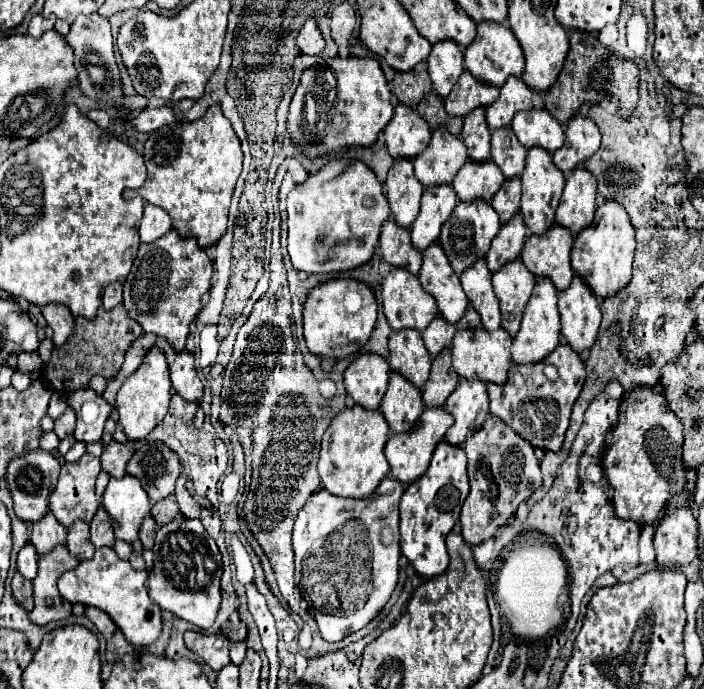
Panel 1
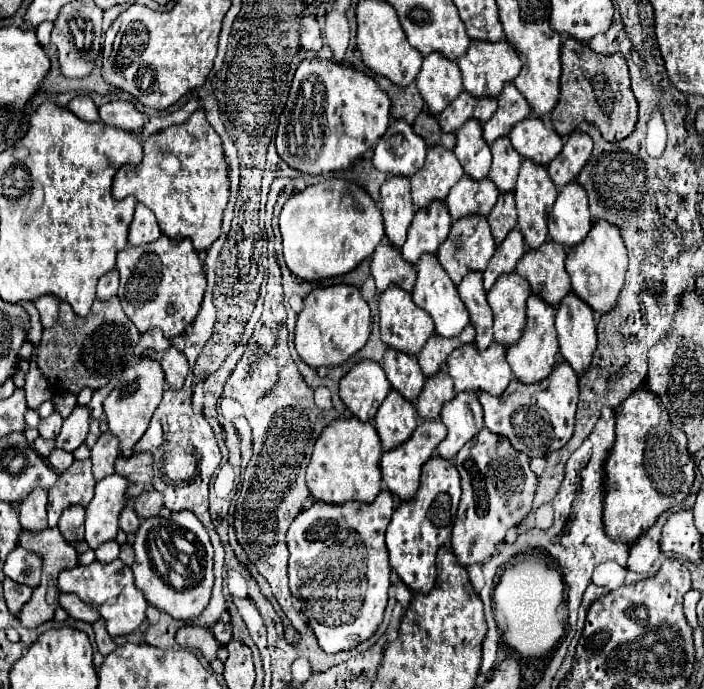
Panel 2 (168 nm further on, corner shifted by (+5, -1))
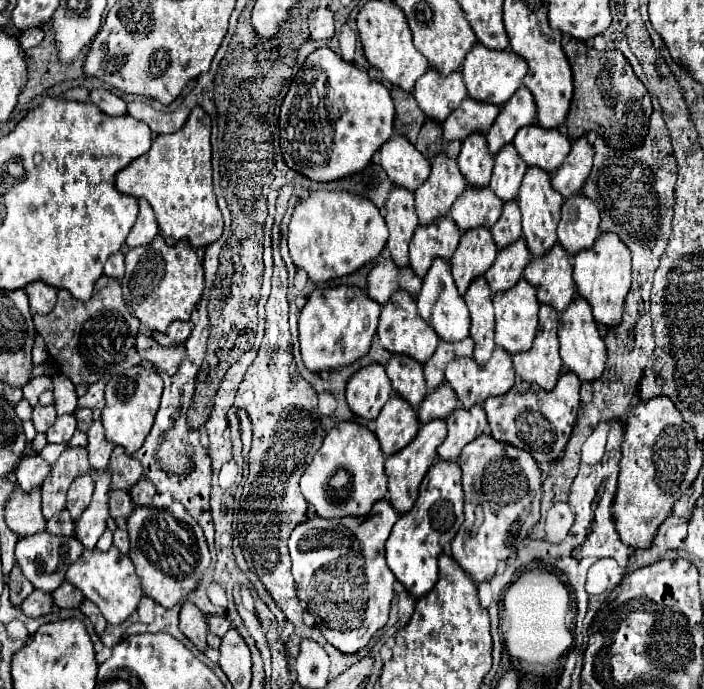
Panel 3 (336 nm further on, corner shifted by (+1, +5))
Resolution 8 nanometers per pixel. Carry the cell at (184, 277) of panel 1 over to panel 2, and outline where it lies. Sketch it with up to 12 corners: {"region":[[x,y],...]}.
{"region":[[191,240],[127,246],[117,298],[139,332],[175,338],[207,284]]}

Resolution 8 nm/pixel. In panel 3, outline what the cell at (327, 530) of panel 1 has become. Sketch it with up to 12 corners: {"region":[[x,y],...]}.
{"region":[[399,512],[311,516],[289,536],[297,598],[341,652],[389,620]]}

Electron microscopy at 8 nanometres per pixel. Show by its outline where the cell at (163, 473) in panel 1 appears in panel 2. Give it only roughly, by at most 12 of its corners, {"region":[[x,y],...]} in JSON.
{"region":[[119,456],[115,472],[129,482],[127,496],[151,488],[153,458]]}

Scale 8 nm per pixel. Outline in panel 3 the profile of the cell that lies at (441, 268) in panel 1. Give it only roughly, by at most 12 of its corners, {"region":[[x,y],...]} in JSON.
{"region":[[433,260],[417,296],[441,340],[469,336],[471,316],[445,260]]}

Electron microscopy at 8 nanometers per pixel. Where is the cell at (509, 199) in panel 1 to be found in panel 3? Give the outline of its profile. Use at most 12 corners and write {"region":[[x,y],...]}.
{"region":[[517,200],[505,202],[501,218],[491,226],[499,250],[521,236]]}

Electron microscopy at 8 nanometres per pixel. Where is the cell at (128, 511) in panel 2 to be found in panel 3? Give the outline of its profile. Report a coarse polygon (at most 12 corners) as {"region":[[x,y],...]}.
{"region":[[125,490],[109,494],[113,518],[129,518],[135,510]]}

